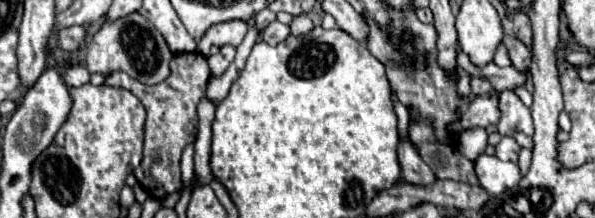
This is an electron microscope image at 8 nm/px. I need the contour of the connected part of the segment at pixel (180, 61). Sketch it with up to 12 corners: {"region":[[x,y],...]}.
{"region":[[175,54],[171,76],[147,86],[111,72],[107,86],[147,110],[139,184],[163,200],[183,188],[181,152],[197,138],[211,70]]}

